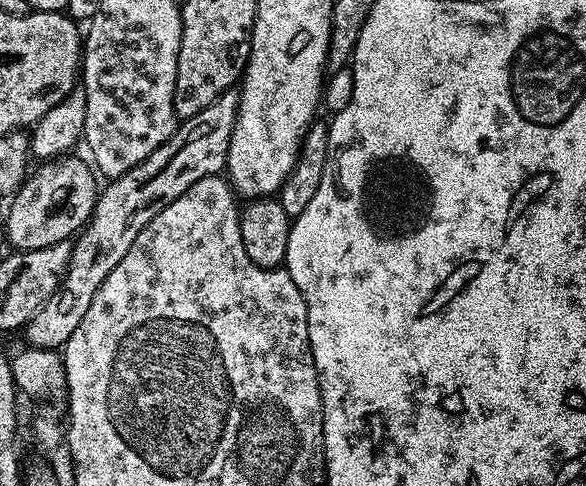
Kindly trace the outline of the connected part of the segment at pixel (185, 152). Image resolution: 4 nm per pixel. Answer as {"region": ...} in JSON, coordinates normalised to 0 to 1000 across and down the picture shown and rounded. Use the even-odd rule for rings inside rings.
{"region":[[[406,185],[386,187],[369,212],[343,224],[343,233],[328,245],[311,247],[300,259],[295,282],[254,315],[241,340],[188,370],[183,385],[171,391],[155,451],[126,494],[106,586],[46,663],[43,687],[51,712],[77,720],[106,718],[118,693],[125,693],[131,669],[138,669],[138,652],[145,652],[166,595],[172,595],[172,578],[179,578],[179,570],[200,553],[206,529],[213,529],[227,496],[234,496],[234,479],[241,479],[241,471],[247,471],[247,463],[254,463],[254,455],[261,455],[261,447],[268,447],[282,422],[302,414],[302,405],[309,405],[323,381],[358,360],[375,358],[386,346],[391,290],[398,282],[406,230]]]}

